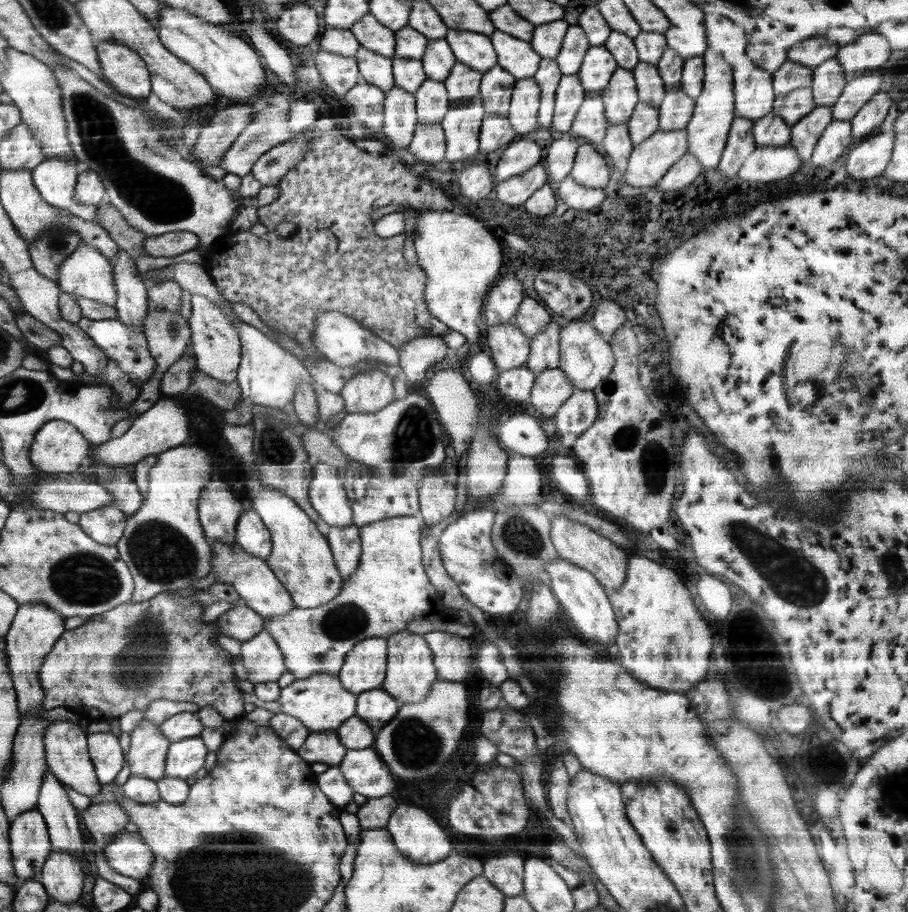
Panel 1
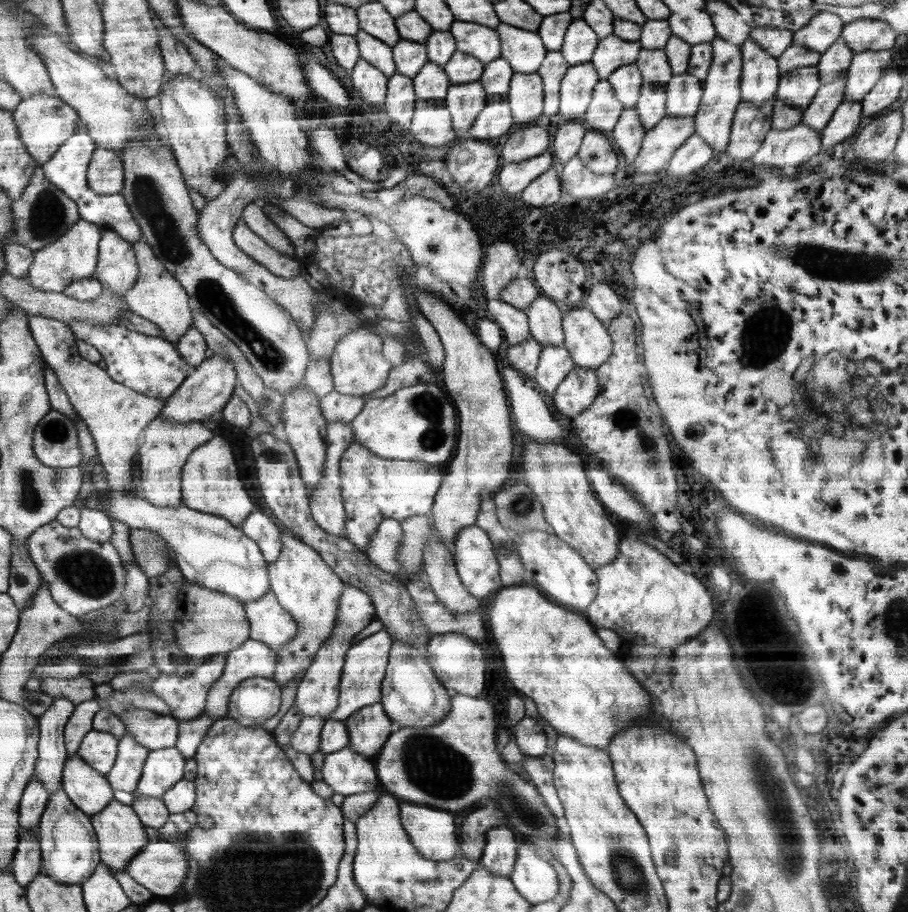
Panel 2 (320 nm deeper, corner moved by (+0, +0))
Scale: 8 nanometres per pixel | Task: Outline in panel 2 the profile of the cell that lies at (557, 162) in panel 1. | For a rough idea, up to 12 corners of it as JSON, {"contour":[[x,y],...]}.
{"contour":[[574,121],[554,134],[553,159],[576,156],[587,129]]}

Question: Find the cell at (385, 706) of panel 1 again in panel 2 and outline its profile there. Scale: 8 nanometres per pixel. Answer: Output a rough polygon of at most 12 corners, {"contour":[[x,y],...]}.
{"contour":[[381,702],[344,721],[349,747],[375,759],[393,732]]}

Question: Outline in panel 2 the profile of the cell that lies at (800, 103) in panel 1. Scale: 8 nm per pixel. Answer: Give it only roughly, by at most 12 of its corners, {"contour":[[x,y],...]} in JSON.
{"contour":[[817,65],[779,78],[776,98],[805,110],[821,85]]}

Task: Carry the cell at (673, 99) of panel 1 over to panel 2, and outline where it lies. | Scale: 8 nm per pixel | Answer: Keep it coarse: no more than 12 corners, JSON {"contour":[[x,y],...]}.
{"contour":[[673,75],[666,85],[668,117],[693,117],[703,83]]}

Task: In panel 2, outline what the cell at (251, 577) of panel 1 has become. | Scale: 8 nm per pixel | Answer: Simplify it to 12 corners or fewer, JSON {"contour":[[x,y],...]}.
{"contour":[[109,490],[78,507],[166,542],[184,580],[247,603],[269,590],[261,547],[186,505]]}

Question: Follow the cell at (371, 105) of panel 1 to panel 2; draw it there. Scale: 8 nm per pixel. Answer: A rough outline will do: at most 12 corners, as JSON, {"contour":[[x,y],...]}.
{"contour":[[360,57],[353,87],[370,104],[385,103],[389,77]]}

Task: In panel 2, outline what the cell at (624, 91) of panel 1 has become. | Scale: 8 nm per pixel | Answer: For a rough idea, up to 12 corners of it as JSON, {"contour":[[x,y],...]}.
{"contour":[[634,62],[607,78],[623,108],[636,106],[642,75]]}

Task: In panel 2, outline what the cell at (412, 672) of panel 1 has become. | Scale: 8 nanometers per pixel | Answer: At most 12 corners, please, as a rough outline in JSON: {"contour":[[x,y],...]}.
{"contour":[[393,642],[381,703],[393,731],[436,726],[452,693],[426,648]]}

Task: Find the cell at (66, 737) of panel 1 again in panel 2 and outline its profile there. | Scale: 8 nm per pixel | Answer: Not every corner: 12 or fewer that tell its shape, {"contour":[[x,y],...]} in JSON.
{"contour":[[77,753],[65,762],[62,785],[88,816],[114,800],[105,775]]}

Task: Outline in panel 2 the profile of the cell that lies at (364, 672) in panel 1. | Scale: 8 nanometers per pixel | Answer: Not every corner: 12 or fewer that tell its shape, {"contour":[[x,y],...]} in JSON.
{"contour":[[383,629],[354,643],[341,674],[344,721],[381,702],[393,640]]}

